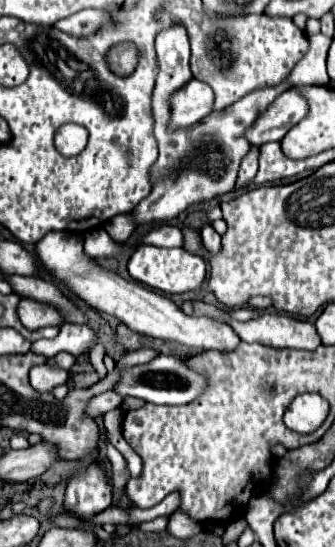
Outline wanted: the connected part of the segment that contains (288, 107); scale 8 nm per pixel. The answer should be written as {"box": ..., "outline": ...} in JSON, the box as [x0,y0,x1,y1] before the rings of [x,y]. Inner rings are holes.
{"box":[246,88,308,146],"outline":[[[296,88],[282,92],[246,130],[246,140],[252,146],[266,142],[280,142],[286,132],[298,124],[308,110],[308,102],[298,94]]]}

